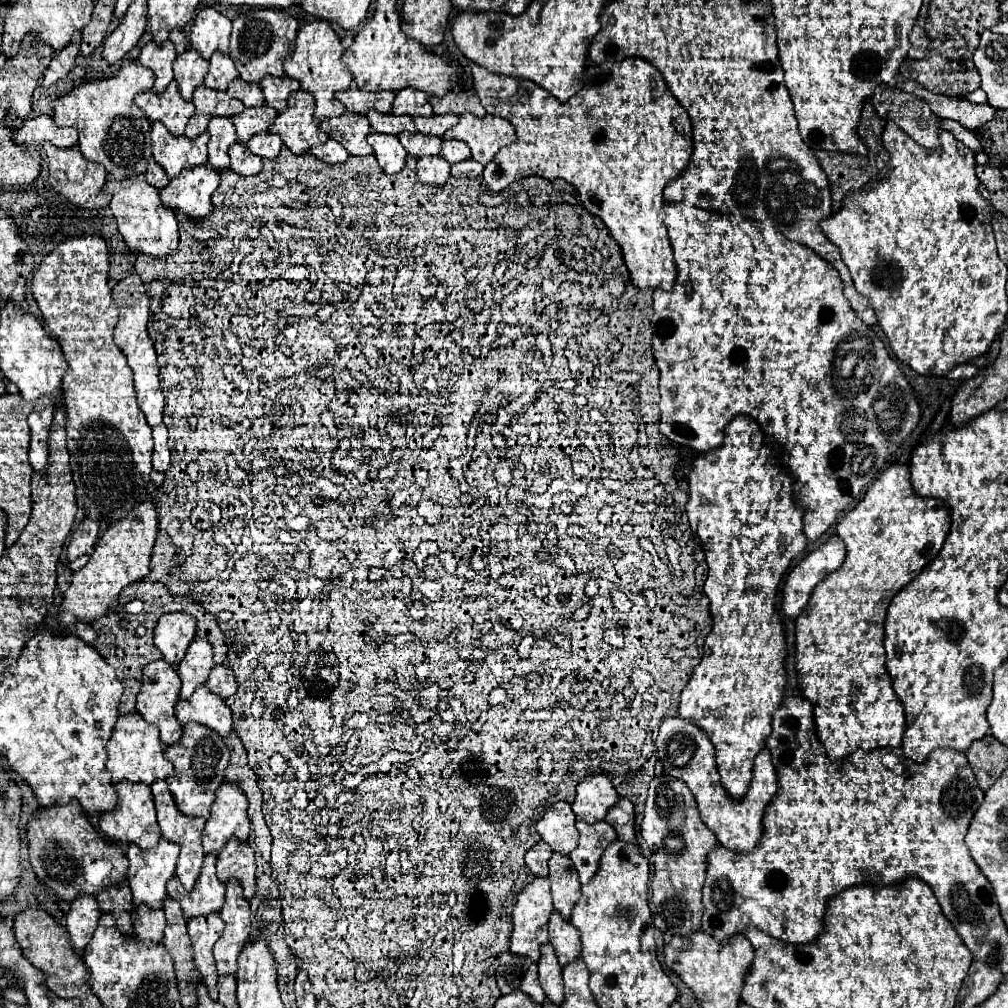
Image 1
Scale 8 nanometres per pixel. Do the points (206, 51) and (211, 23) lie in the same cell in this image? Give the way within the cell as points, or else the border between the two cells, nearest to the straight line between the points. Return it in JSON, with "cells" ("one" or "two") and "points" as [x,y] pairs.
{"cells":"one","points":[[202,47]]}

